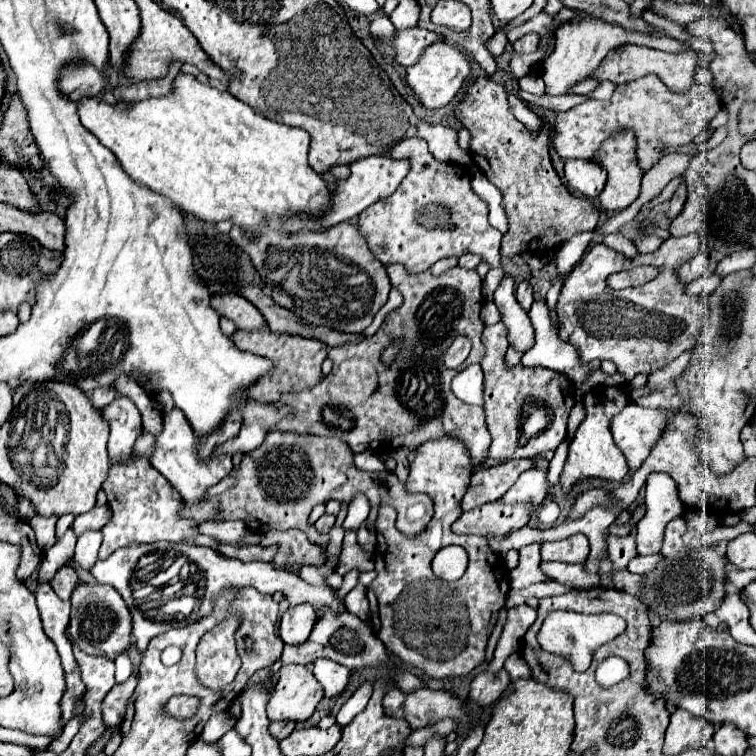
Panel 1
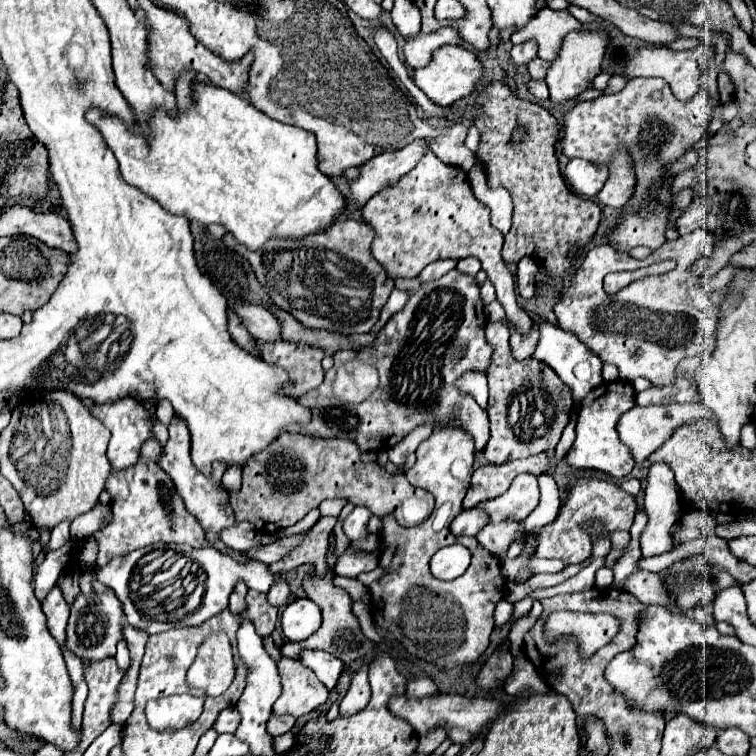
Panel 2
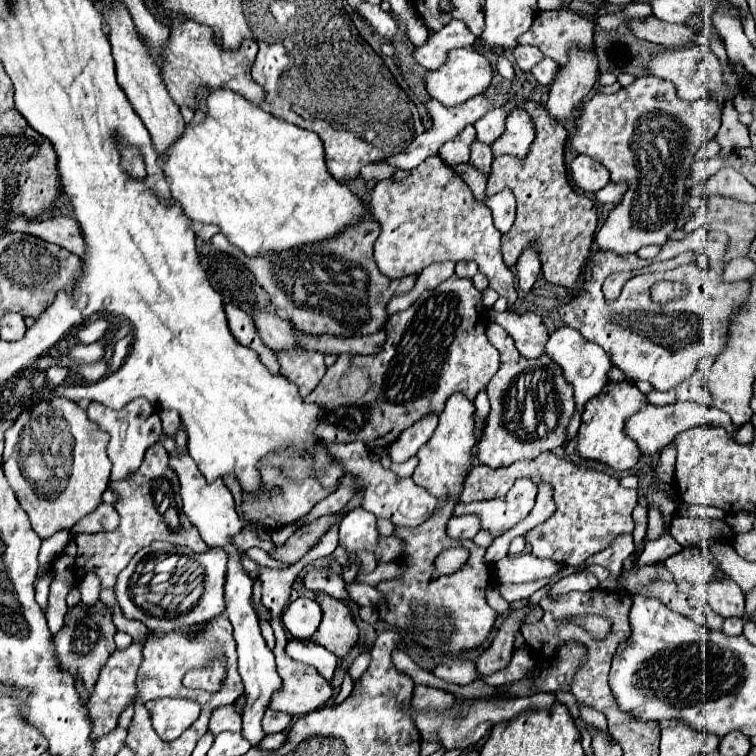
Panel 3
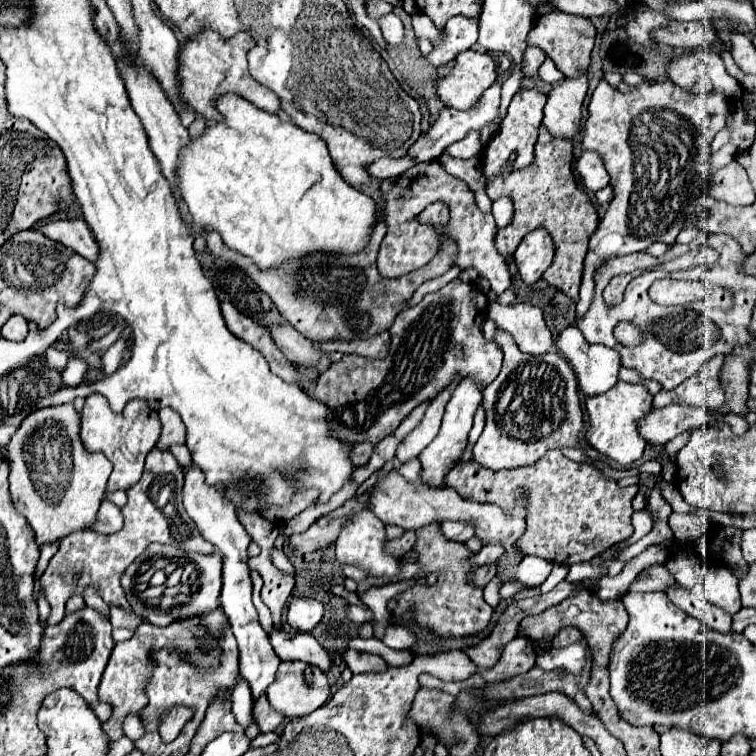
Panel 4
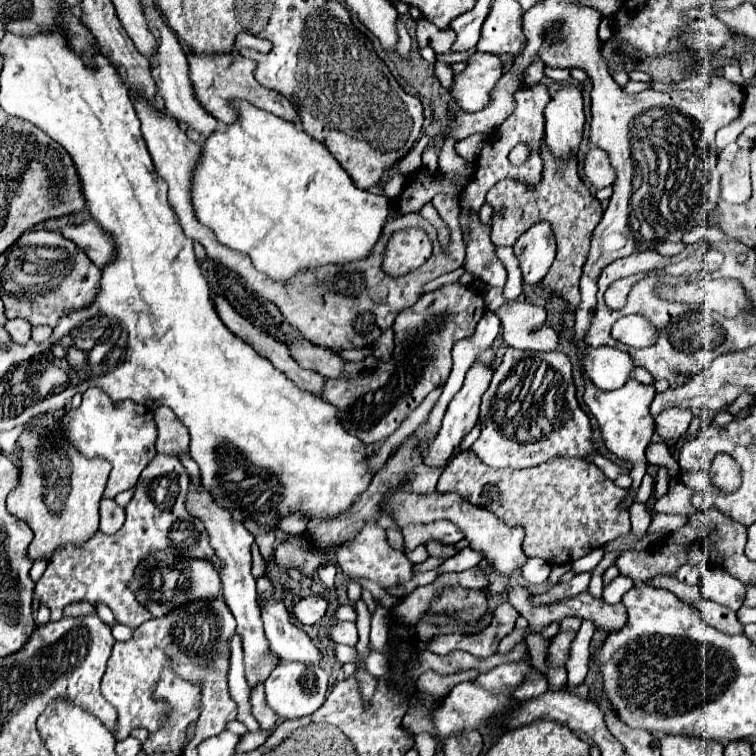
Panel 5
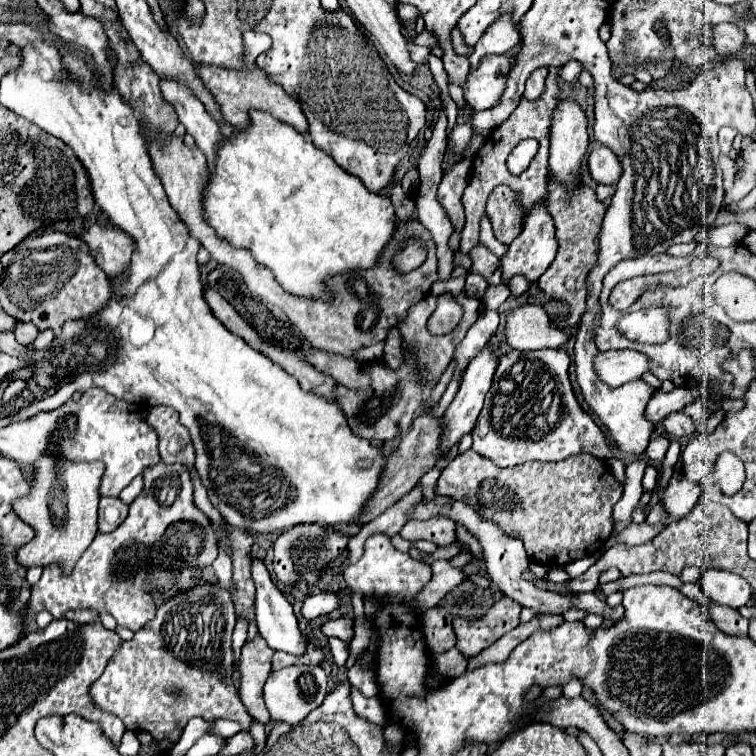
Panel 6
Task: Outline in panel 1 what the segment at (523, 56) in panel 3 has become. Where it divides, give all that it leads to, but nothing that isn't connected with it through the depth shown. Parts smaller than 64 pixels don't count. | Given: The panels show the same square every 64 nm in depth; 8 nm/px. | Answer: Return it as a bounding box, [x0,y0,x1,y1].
[514,34,540,54]

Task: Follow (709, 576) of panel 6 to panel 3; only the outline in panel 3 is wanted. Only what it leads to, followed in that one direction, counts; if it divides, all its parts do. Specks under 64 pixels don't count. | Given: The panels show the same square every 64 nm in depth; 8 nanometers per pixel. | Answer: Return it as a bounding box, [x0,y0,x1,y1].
[706,576,744,618]

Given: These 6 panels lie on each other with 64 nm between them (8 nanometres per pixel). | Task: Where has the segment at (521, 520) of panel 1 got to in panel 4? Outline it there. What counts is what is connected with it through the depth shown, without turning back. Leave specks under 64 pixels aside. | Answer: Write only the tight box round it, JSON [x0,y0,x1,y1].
[440,522,472,542]

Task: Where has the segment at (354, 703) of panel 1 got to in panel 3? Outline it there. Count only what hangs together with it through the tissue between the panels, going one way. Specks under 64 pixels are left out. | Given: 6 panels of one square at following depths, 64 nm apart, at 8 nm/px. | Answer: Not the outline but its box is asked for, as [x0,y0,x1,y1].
[350,651,372,682]

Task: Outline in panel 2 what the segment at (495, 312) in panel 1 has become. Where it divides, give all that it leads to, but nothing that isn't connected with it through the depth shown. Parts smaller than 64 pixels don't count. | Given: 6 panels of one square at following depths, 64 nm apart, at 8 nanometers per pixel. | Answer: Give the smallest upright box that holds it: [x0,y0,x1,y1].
[486,300,504,322]

